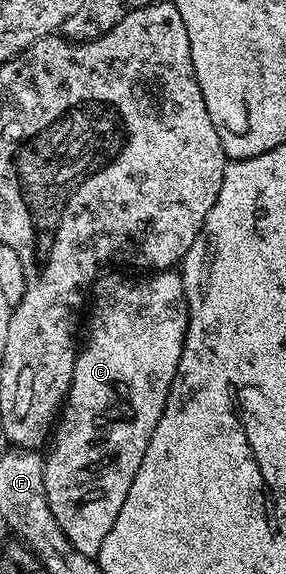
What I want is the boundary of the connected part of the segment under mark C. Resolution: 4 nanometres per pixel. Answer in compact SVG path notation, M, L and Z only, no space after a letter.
M114 270L109 274L99 275L92 285L92 303L88 308L90 333L87 336L85 333L84 347L75 355L70 389L66 391L64 407L61 409L60 419L57 421L56 431L49 445L50 453L45 453L44 456L44 490L48 494L48 506L56 522L60 522L60 530L64 530L68 542L72 542L72 546L80 554L92 557L97 557L100 546L104 546L104 538L108 538L108 530L112 530L112 522L116 522L116 514L120 514L120 506L124 506L124 498L128 498L128 490L132 490L136 470L140 470L140 462L144 462L148 442L152 442L152 430L156 430L156 422L160 422L160 414L164 410L170 387L176 378L176 370L180 366L180 354L184 350L186 327L190 321L190 306L186 303L181 271L158 270L153 274L139 275L142 276L139 280L133 280L130 276L121 276L118 272L121 271Z

